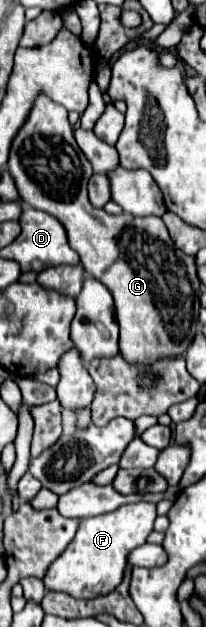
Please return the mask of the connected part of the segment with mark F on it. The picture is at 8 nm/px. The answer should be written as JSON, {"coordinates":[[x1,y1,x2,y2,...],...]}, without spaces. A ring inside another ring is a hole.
{"coordinates":[[131,503,105,513,103,517,83,519,75,539,67,549,49,565,43,583,51,591,63,591,75,599,93,599,95,595,111,593,123,579,127,567,127,553,145,543,153,531,155,521,153,503]]}

